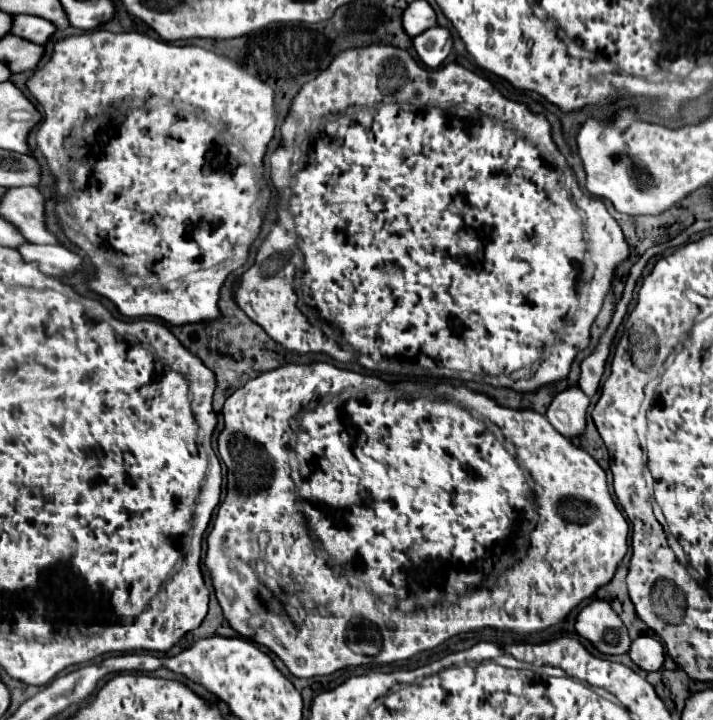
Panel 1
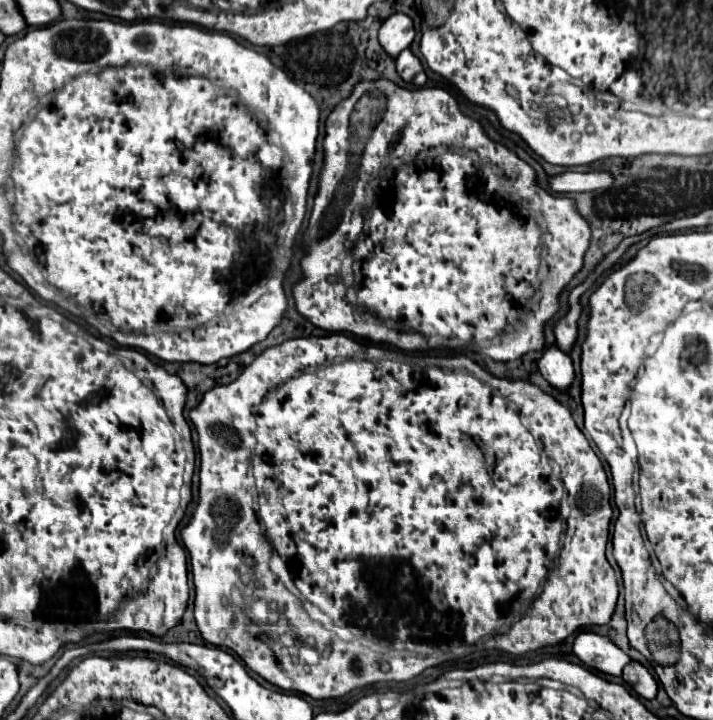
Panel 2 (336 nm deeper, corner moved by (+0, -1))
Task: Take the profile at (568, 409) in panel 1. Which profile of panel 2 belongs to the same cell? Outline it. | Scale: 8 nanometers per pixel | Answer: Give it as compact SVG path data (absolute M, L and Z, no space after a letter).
M557 344L543 350L543 356L539 358L537 366L539 366L539 372L543 374L543 378L553 388L559 388L559 390L567 390L575 378L571 358L563 350L559 350Z

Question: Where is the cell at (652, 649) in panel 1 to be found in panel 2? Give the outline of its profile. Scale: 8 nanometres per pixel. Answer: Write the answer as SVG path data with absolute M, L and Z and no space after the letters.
M629 662L623 668L623 680L645 700L653 700L657 694L657 682L639 662Z

